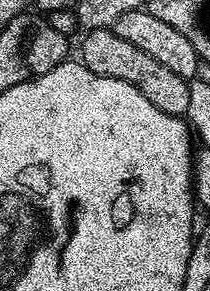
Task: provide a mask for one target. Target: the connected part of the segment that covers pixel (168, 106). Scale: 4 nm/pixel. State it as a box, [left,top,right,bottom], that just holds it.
[80,28,190,118]

